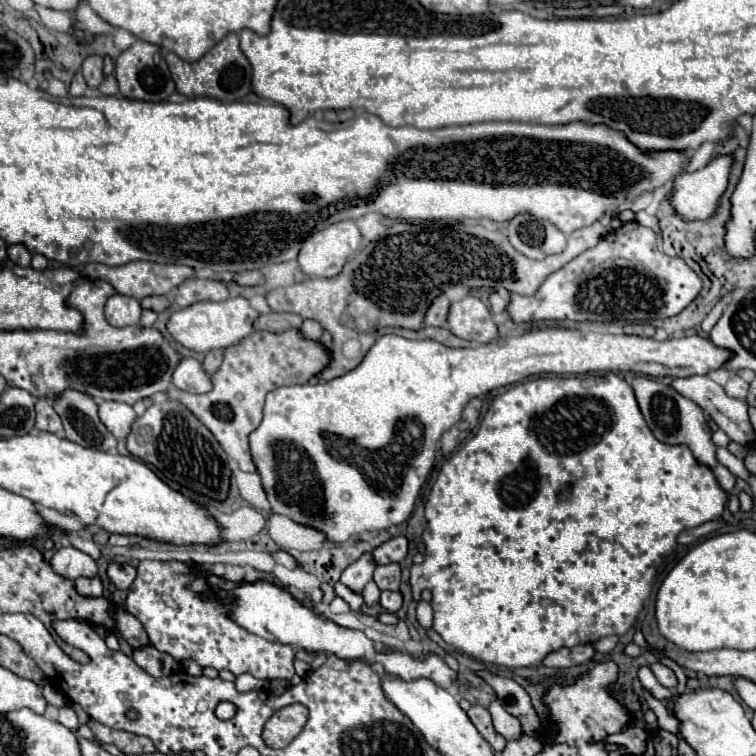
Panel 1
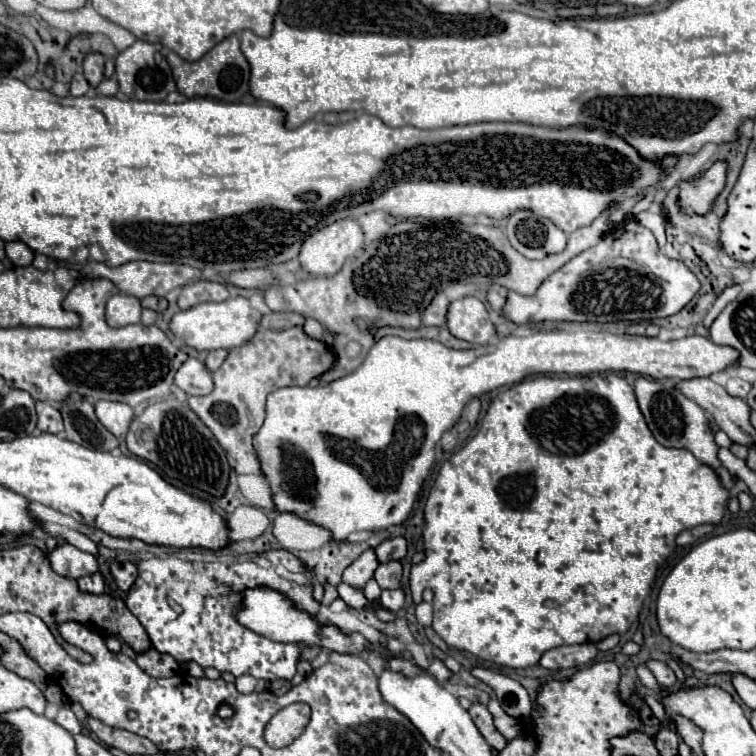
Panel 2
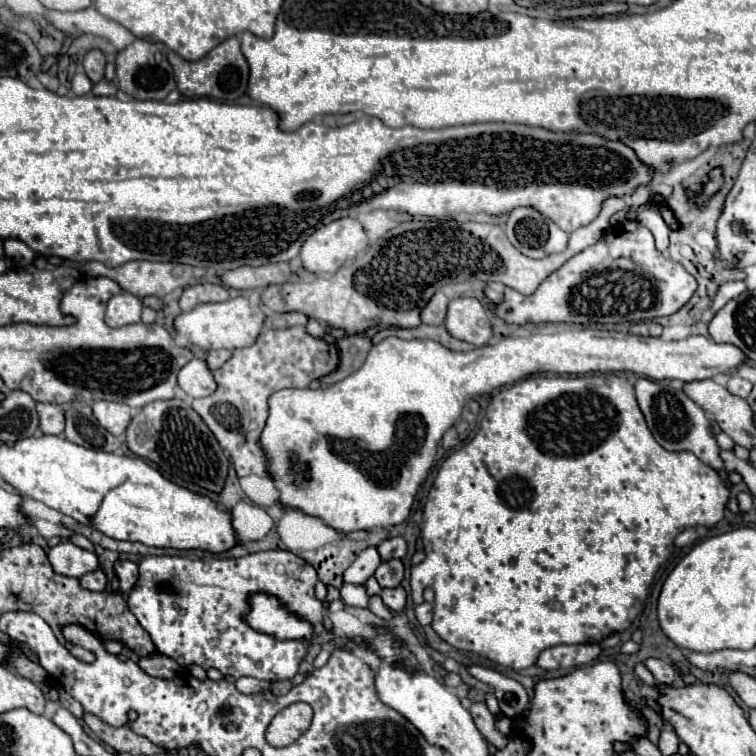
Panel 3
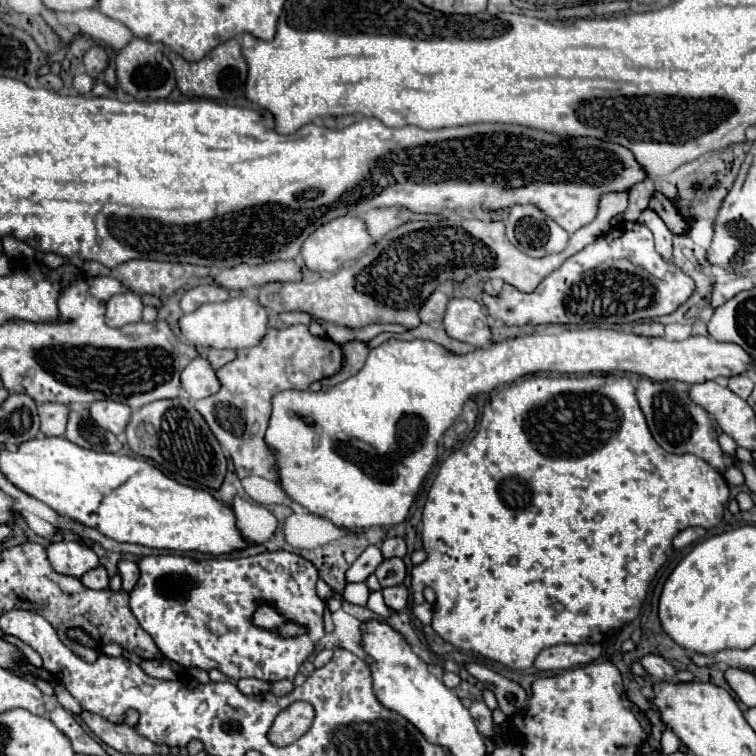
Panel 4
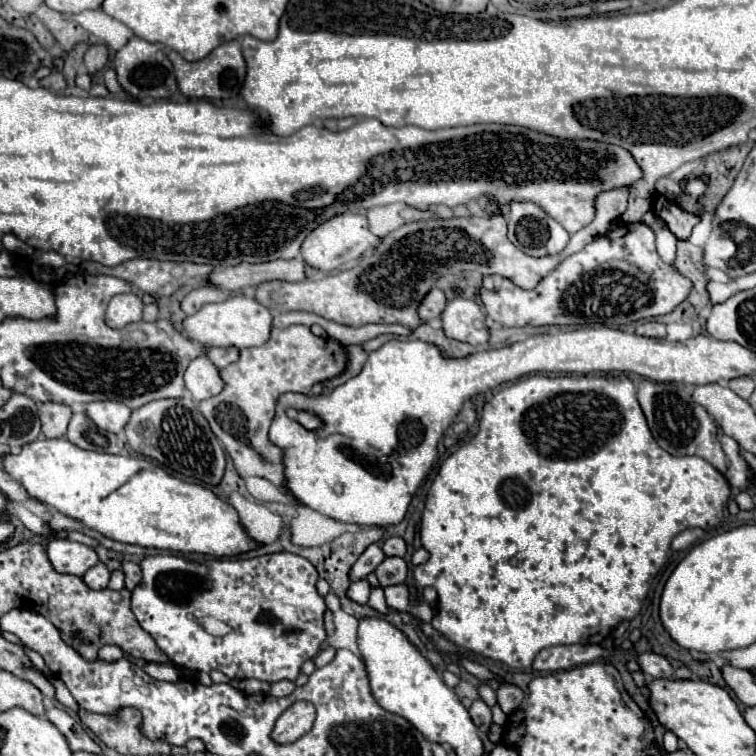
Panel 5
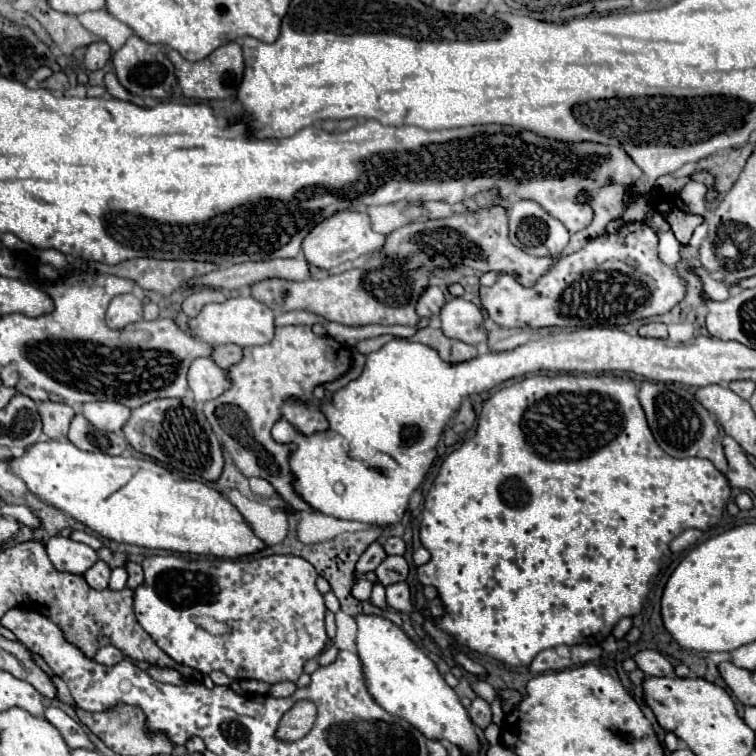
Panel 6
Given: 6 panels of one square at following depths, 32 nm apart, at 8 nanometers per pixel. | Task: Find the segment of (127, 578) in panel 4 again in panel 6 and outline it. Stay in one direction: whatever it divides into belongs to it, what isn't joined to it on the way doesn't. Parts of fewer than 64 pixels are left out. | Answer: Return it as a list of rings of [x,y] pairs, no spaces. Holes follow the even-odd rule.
[[[126,562],[124,568],[126,568],[126,572],[128,572],[128,582],[126,582],[126,586],[132,588],[132,590],[138,588],[138,586],[144,582],[142,566],[140,566],[140,564],[134,564],[134,562]]]

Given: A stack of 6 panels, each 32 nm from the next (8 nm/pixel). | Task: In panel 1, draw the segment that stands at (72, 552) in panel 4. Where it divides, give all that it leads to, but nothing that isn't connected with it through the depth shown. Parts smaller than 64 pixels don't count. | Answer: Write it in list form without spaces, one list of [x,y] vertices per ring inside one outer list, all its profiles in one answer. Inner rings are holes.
[[[64,546],[64,548],[60,548],[60,550],[52,556],[50,566],[52,566],[52,570],[54,570],[56,574],[60,574],[60,576],[64,576],[64,578],[68,578],[68,580],[76,580],[76,578],[80,578],[80,576],[92,578],[92,576],[96,576],[96,570],[98,570],[98,568],[96,568],[96,562],[94,562],[88,554],[80,552],[80,550],[74,548],[74,546]]]

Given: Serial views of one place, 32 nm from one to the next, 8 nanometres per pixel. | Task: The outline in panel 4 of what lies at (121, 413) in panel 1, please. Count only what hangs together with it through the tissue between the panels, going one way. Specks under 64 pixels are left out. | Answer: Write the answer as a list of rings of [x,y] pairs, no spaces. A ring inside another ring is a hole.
[[[102,400],[102,402],[96,402],[96,404],[90,404],[90,414],[98,422],[98,426],[102,426],[104,430],[110,430],[112,434],[118,436],[126,430],[132,408],[128,408],[122,402]]]

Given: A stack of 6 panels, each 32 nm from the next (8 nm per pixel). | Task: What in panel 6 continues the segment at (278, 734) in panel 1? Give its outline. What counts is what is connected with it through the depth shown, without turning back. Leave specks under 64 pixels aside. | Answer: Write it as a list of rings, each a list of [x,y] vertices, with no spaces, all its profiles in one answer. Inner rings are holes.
[[[298,700],[280,720],[276,728],[276,738],[284,742],[294,742],[306,736],[316,720],[316,706],[310,700]]]

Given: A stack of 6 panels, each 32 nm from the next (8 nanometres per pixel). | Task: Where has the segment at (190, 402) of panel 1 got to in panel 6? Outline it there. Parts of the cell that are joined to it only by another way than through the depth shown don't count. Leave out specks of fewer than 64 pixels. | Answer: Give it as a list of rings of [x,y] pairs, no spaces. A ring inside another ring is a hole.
[[[284,326],[276,328],[272,342],[264,346],[244,348],[240,364],[234,364],[226,370],[230,378],[230,388],[214,400],[204,404],[204,414],[216,432],[220,444],[230,452],[234,464],[242,476],[264,478],[268,480],[296,510],[310,510],[310,506],[294,492],[292,476],[288,470],[288,456],[294,448],[292,444],[282,446],[272,440],[270,430],[274,422],[282,416],[288,418],[300,432],[314,434],[328,428],[324,414],[314,404],[294,404],[288,402],[288,396],[298,396],[304,402],[312,400],[312,388],[324,382],[332,382],[338,376],[346,374],[352,364],[352,354],[338,340],[328,336],[314,336],[310,326]]]

